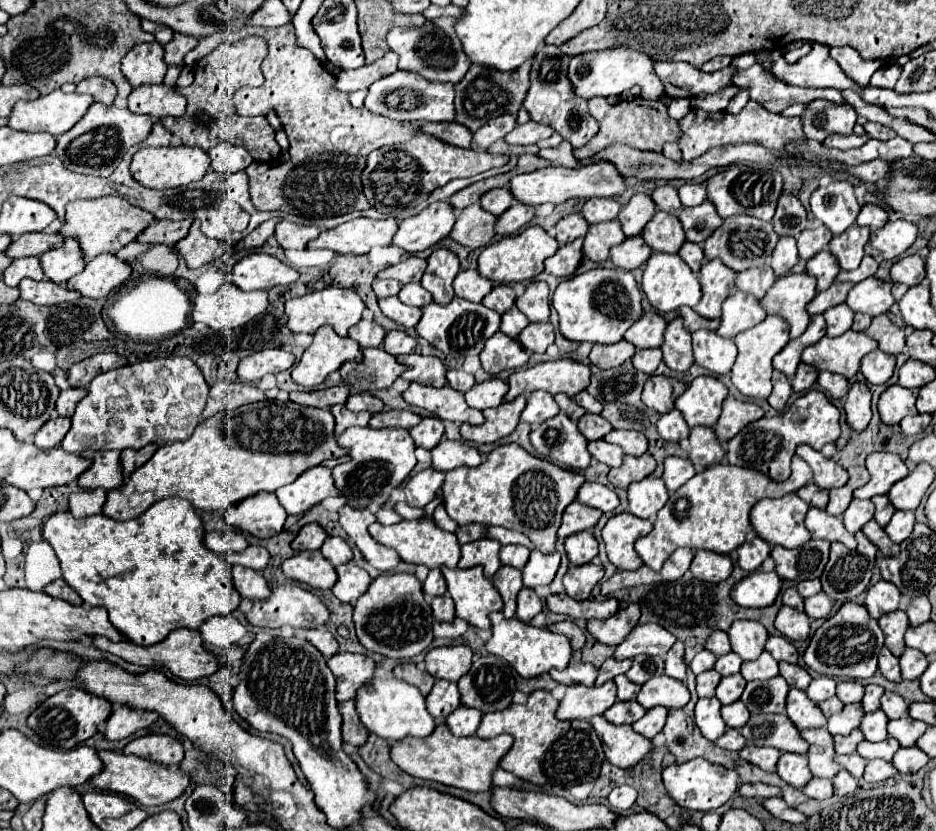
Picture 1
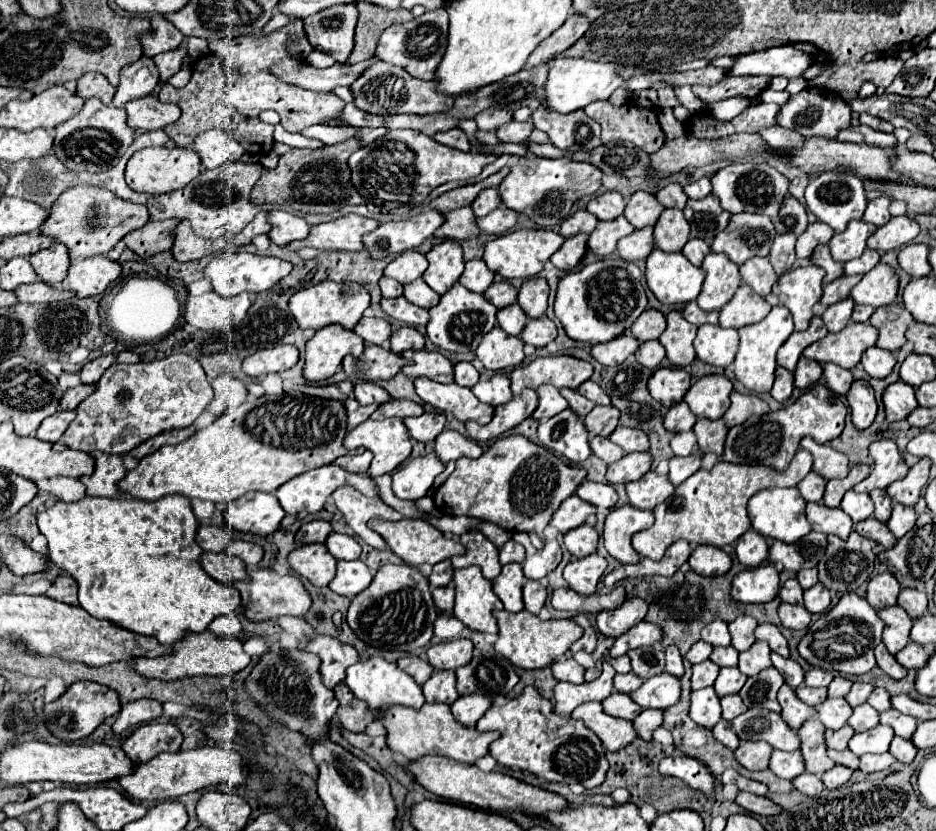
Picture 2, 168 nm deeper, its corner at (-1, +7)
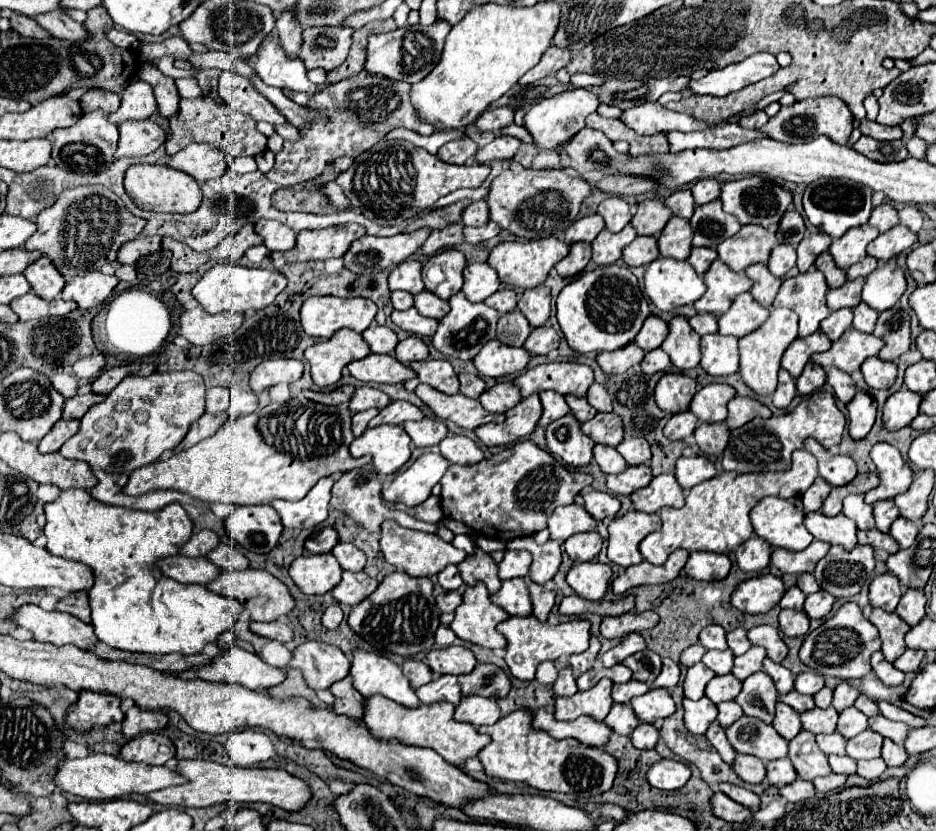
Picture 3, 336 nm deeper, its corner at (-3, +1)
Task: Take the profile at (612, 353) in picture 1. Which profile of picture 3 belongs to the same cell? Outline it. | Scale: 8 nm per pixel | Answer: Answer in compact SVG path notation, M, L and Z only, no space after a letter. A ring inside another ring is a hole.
M631 342L613 352L599 352L597 364L601 366L601 370L605 374L621 374L621 372L629 370L631 366L639 364L643 360L643 356L645 356L645 352L641 348L637 348L637 344Z

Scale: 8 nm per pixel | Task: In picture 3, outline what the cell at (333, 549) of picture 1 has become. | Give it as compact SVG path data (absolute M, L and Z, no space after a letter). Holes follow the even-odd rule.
M339 542L333 552L331 552L337 562L341 564L343 570L349 570L349 572L361 572L365 568L365 554L353 546L353 544L345 544L345 542Z

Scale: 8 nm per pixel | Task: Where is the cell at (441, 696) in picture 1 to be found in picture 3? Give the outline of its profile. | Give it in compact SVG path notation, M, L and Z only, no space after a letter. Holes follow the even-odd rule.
M439 676L439 678L431 680L429 684L417 688L415 694L423 704L433 704L433 702L441 702L441 700L457 704L461 700L457 676Z

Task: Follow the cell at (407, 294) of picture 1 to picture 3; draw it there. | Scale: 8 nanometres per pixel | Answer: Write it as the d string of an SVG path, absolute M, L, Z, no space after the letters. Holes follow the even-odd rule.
M423 290L415 296L415 308L421 316L429 316L435 320L441 320L449 312L449 304L429 290Z

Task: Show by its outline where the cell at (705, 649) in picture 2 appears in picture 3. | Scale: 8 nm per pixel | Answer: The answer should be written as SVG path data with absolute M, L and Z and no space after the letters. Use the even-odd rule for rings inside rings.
M697 642L697 644L693 644L693 646L689 646L689 648L685 648L683 652L681 652L681 658L679 658L679 662L683 664L683 666L693 666L693 664L697 664L701 658L703 658L703 654L705 654L705 648Z

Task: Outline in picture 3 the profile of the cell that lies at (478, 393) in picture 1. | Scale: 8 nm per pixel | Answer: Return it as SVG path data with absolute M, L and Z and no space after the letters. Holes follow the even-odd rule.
M497 382L493 388L485 390L481 394L481 398L479 398L479 402L483 404L483 408L487 408L489 412L497 412L497 414L507 412L519 400L521 400L521 392L511 382Z

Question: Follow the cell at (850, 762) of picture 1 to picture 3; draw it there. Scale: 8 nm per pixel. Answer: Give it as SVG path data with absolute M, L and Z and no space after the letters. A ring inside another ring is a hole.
M829 756L829 764L831 764L831 770L833 772L837 772L837 774L845 774L845 776L849 776L849 774L855 774L855 760L853 758L849 758L849 756Z

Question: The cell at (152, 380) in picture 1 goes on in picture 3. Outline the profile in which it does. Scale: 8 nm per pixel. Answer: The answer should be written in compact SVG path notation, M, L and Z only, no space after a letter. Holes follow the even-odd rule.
M155 372L151 376L129 376L121 380L121 384L107 394L107 398L89 408L89 412L81 418L79 432L61 446L61 456L71 460L85 460L93 470L103 470L109 474L127 474L141 466L153 464L161 458L163 452L173 450L187 434L189 426L201 418L205 412L205 386L203 378L197 372Z

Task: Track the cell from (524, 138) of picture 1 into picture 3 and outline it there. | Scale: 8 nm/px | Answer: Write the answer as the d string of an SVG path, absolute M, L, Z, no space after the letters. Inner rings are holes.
M497 136L491 144L477 150L473 160L477 164L489 164L491 160L511 160L517 152L521 142L513 136Z

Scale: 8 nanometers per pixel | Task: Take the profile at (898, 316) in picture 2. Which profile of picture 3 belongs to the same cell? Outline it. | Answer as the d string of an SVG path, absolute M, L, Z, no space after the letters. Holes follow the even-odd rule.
M897 308L885 310L879 314L879 320L877 320L873 334L885 342L885 346L879 352L879 358L897 362L899 356L903 352L907 352L911 346L909 316Z

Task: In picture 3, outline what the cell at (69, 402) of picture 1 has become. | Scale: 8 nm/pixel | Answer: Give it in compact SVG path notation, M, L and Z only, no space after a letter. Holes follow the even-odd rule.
M87 394L87 396L73 396L65 402L65 408L63 408L63 418L69 420L69 418L77 418L81 420L85 416L85 412L93 406L93 404L99 404L103 402L105 396L101 394Z

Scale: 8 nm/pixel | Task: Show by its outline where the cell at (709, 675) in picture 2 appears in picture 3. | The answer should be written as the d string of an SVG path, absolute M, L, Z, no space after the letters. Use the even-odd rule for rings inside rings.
M693 664L689 670L687 670L687 676L683 680L683 692L685 692L685 698L689 700L699 700L705 696L705 686L707 682L713 678L715 674L705 668L705 664Z

